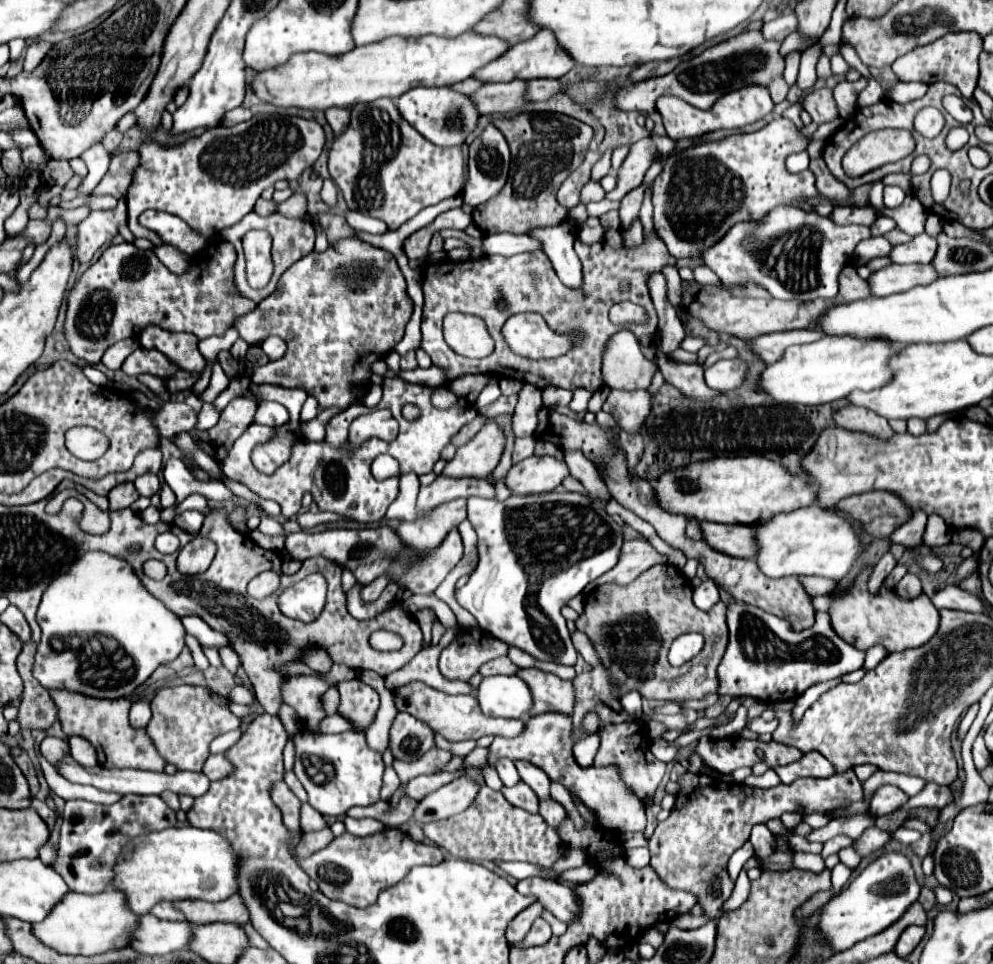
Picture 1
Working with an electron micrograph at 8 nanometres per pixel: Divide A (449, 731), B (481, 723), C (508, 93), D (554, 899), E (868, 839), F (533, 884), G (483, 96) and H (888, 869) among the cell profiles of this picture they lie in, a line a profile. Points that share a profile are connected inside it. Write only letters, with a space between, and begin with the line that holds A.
A B
C G
D F
E
H

